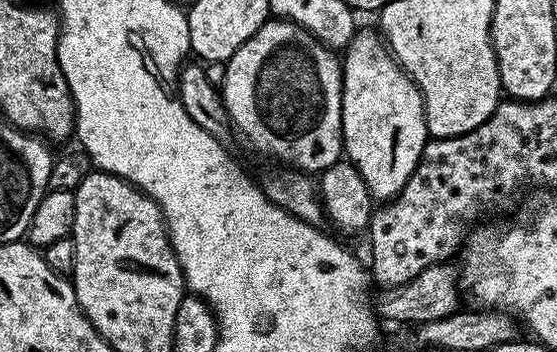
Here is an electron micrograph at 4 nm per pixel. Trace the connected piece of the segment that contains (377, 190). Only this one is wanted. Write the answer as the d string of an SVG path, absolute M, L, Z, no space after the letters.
M359 28L350 40L350 44L346 46L344 56L340 61L342 66L342 143L344 153L348 160L360 171L360 175L364 179L364 183L368 187L371 197L377 199L379 202L385 203L402 190L404 183L408 183L408 179L413 175L416 167L420 163L420 155L426 146L428 134L426 131L426 108L422 102L422 93L415 87L413 79L395 61L394 54L390 52L381 32L374 30L373 33L370 29Z

